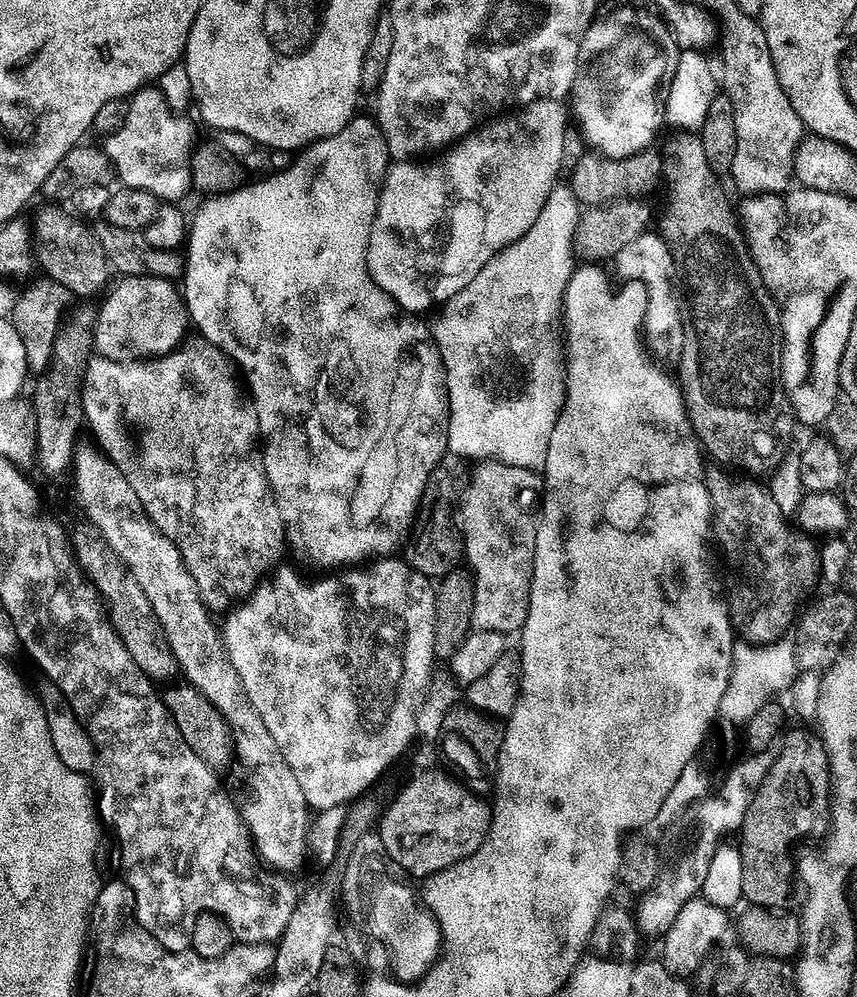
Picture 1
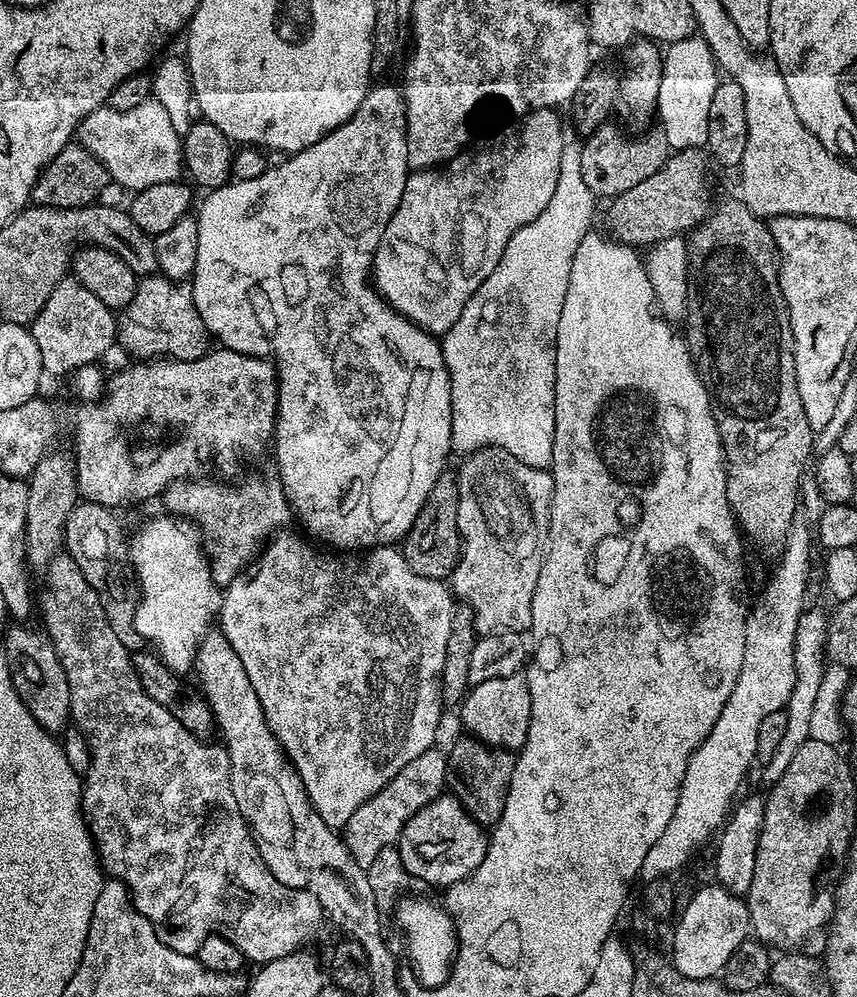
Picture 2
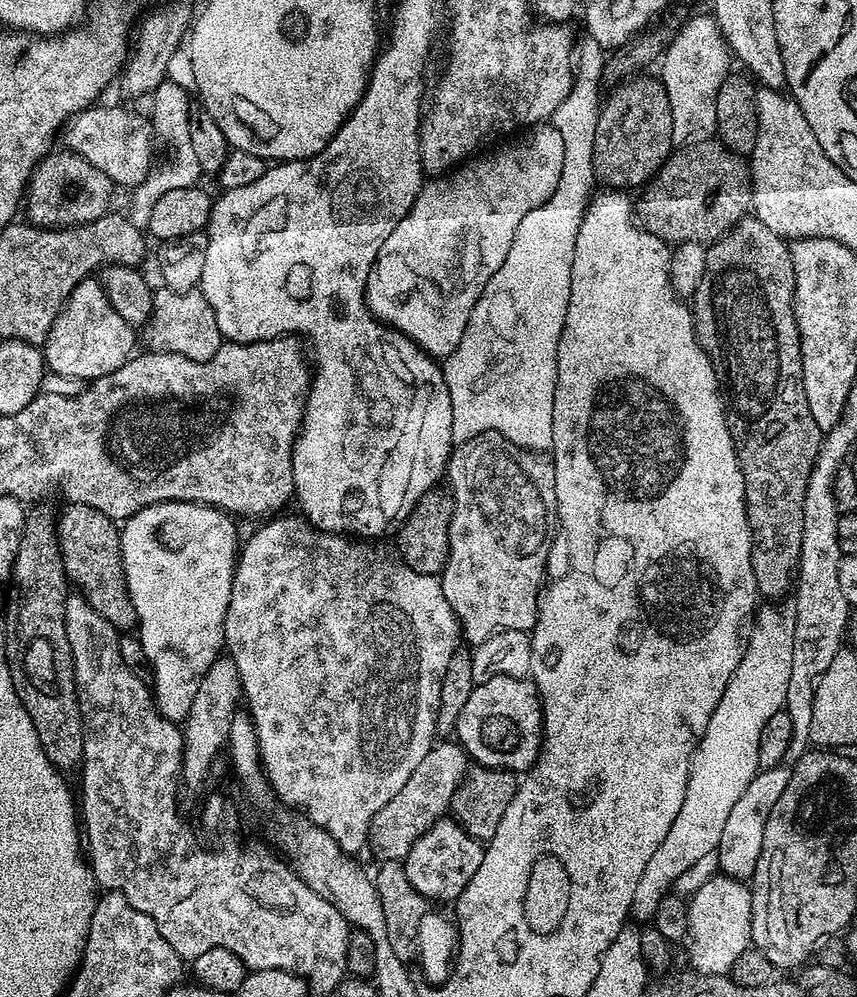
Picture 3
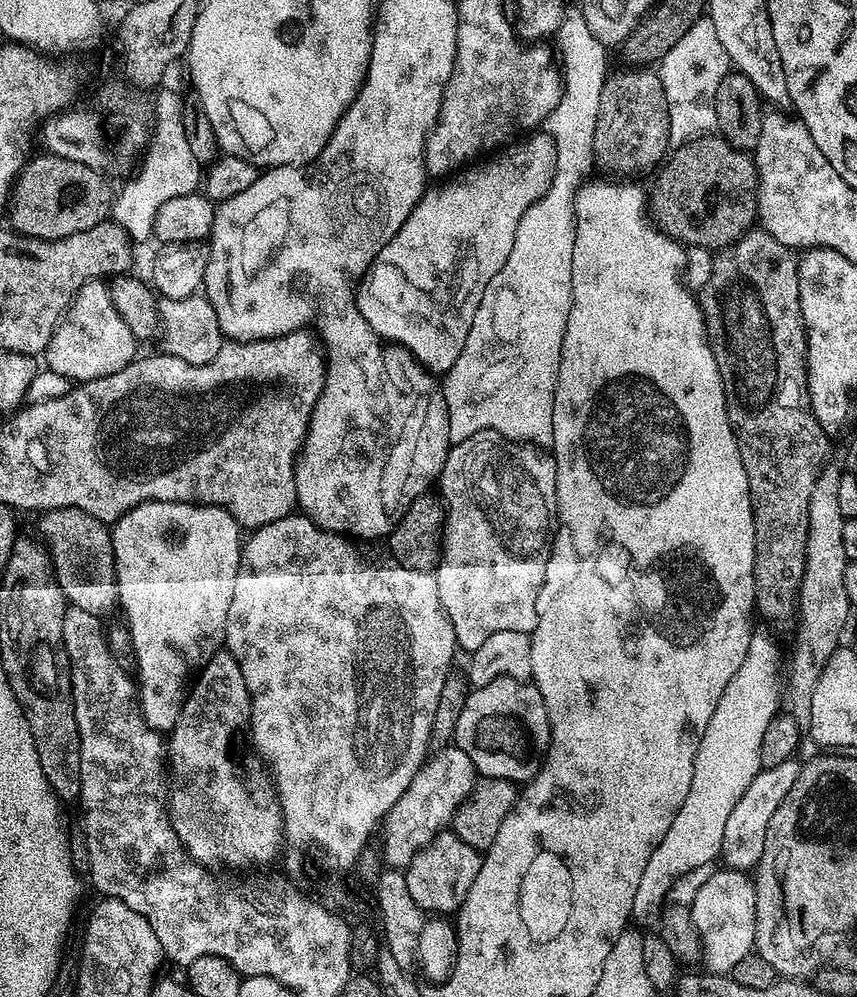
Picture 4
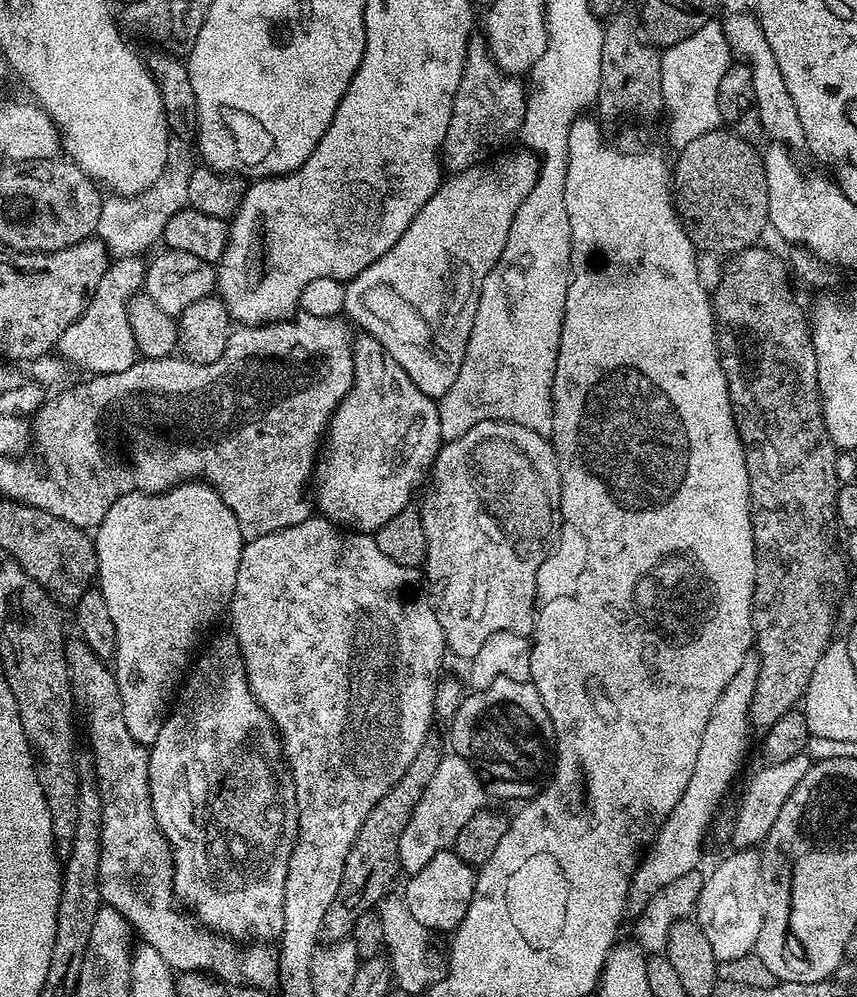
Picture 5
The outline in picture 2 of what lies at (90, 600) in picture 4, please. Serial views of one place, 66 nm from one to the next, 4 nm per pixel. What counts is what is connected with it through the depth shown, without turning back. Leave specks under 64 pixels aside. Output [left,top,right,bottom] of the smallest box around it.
[64,500,143,652]

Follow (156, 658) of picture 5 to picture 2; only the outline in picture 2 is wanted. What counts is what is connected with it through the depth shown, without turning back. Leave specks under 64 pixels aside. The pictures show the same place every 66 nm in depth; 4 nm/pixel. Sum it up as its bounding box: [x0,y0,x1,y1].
[130,515,222,674]

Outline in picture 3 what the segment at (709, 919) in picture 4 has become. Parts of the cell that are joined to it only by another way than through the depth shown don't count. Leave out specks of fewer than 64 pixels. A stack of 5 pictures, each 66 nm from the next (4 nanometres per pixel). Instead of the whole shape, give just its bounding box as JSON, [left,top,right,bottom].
[687,874,751,976]

